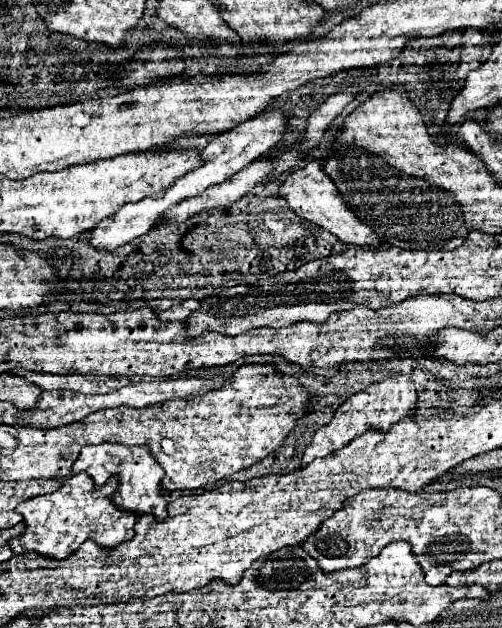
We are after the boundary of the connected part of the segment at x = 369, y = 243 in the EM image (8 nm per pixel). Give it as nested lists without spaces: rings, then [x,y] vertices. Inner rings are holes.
[[[312,159],[304,169],[292,171],[286,181],[280,185],[280,197],[284,197],[290,205],[290,209],[308,219],[310,223],[330,231],[334,237],[338,237],[342,243],[348,245],[360,245],[360,247],[380,247],[382,239],[374,233],[372,227],[368,227],[366,223],[362,223],[344,203],[342,195],[338,195],[338,189],[334,187],[332,179],[324,173],[322,165],[318,159]]]

